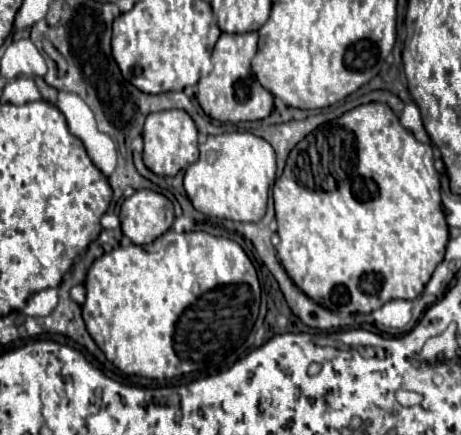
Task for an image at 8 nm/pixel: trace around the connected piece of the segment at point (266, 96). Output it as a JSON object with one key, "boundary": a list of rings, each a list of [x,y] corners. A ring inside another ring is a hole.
{"boundary":[[[257,32],[221,34],[213,48],[213,70],[197,84],[197,102],[203,112],[221,122],[245,122],[267,118],[273,110],[273,96],[261,88],[251,72],[251,60],[257,50]]]}

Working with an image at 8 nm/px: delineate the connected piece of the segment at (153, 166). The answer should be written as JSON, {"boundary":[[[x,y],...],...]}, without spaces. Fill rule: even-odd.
{"boundary":[[[161,110],[149,114],[143,128],[143,144],[143,162],[153,174],[159,176],[175,176],[199,158],[197,128],[185,110]]]}

